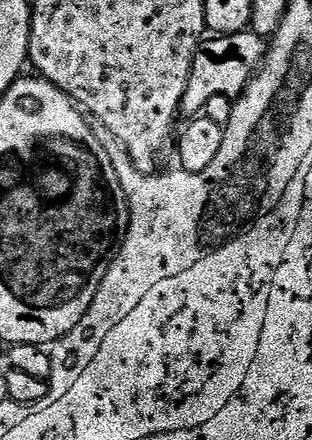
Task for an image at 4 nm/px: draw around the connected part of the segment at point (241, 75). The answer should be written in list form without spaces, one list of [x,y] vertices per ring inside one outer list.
[[[225,33],[212,35],[201,44],[192,60],[192,74],[184,91],[180,112],[185,118],[195,118],[214,95],[235,99],[243,92],[266,52],[265,42],[256,33]]]

